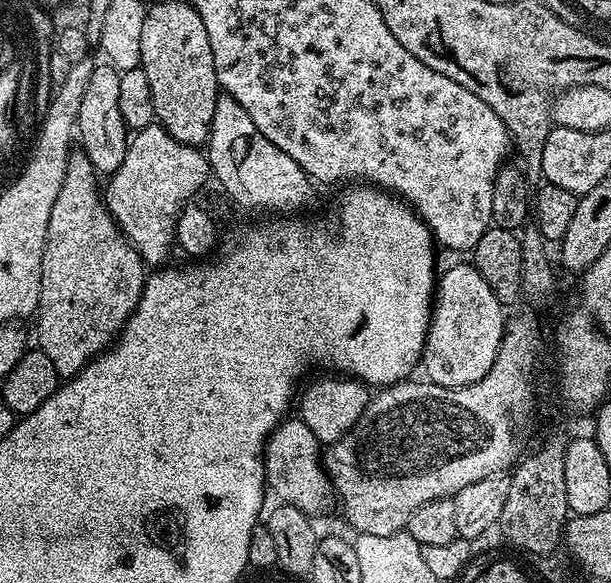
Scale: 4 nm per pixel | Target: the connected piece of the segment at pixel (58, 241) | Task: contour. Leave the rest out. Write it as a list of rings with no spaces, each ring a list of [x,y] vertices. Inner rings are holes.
[[[68,153],[65,180],[49,212],[45,252],[41,260],[41,292],[37,311],[39,323],[35,326],[35,334],[39,337],[38,349],[49,356],[49,360],[53,360],[53,368],[57,368],[63,380],[70,380],[80,374],[116,341],[123,325],[131,319],[131,313],[137,308],[145,281],[145,263],[126,234],[119,229],[115,218],[107,211],[101,186],[95,183],[95,167],[85,153],[75,153]]]

